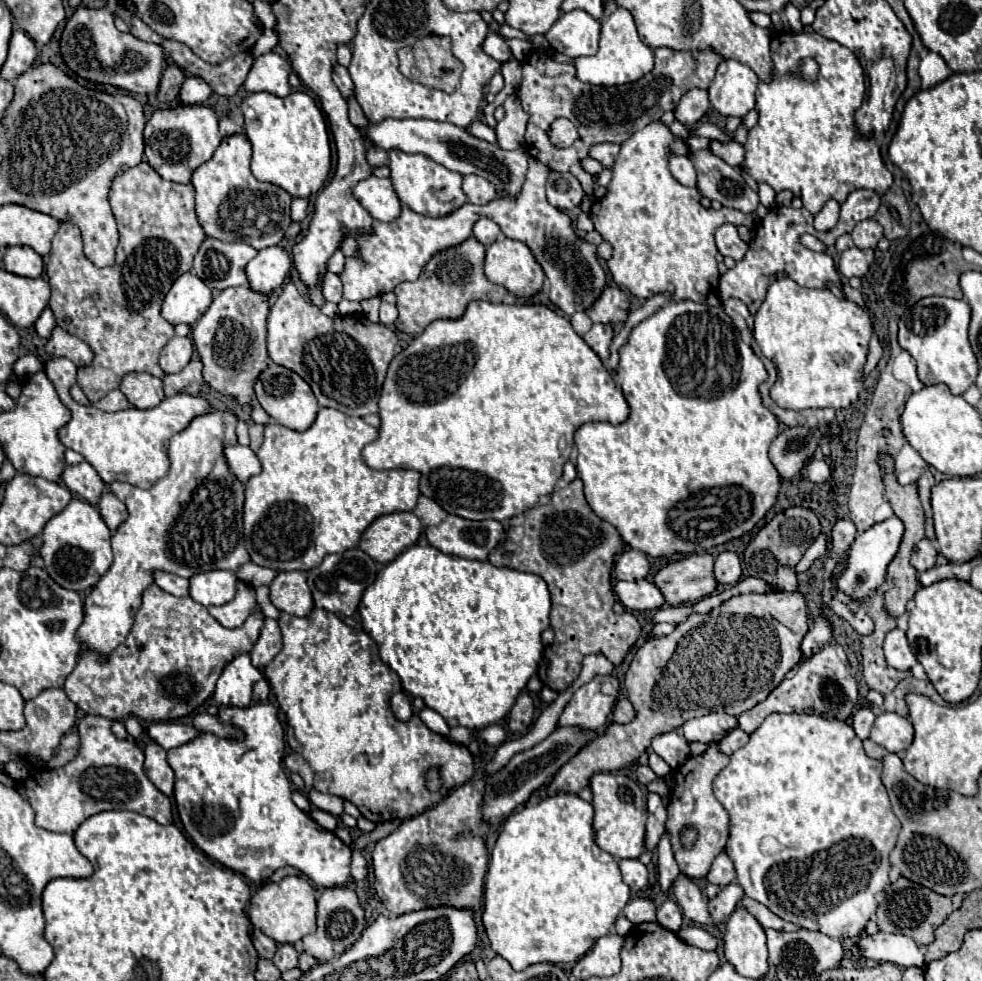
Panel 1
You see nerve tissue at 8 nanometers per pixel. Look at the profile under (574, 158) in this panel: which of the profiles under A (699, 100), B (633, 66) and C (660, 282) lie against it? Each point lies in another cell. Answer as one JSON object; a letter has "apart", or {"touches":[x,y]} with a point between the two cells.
{"A":{"touches":[686,92]},"B":{"touches":[614,84]},"C":{"touches":[638,129]}}

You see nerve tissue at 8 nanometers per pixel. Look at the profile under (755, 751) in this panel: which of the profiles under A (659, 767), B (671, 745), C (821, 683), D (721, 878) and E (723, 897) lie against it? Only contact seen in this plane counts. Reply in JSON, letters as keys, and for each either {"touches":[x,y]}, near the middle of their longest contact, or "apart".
{"A":"apart","B":"apart","C":{"touches":[799,712]},"D":{"touches":[732,862]},"E":{"touches":[740,886]}}

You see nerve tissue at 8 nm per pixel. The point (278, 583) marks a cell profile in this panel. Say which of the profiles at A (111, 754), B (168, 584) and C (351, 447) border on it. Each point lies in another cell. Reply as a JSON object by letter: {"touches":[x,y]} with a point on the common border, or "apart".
{"A":"apart","B":"apart","C":{"touches":[294,570]}}

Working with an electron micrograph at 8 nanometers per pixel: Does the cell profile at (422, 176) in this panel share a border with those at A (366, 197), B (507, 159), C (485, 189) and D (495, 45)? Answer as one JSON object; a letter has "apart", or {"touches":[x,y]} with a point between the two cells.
{"A":{"touches":[395,190]},"B":{"touches":[429,157]},"C":{"touches":[463,190]},"D":"apart"}

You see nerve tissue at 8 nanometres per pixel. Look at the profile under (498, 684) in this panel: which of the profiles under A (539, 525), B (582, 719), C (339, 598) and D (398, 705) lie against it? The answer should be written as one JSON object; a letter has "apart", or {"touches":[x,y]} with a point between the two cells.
{"A":{"touches":[534,574]},"B":"apart","C":{"touches":[364,590]},"D":{"touches":[406,692]}}

